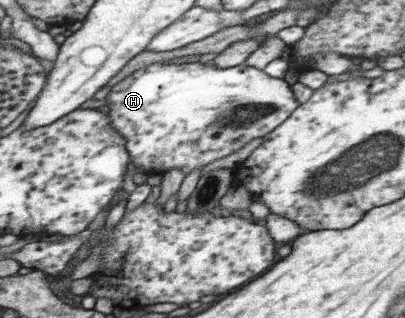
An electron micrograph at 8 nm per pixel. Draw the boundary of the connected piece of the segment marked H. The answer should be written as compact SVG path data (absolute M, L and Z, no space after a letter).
M167 62L145 66L115 84L106 97L105 105L109 106L111 125L121 135L125 135L131 168L137 171L151 169L149 175L152 175L156 172L166 173L171 168L179 168L184 174L188 174L222 159L245 147L253 139L264 138L269 132L277 129L277 126L289 118L299 106L299 102L285 79L273 78L264 70L246 63L229 68L217 68L211 62Z

